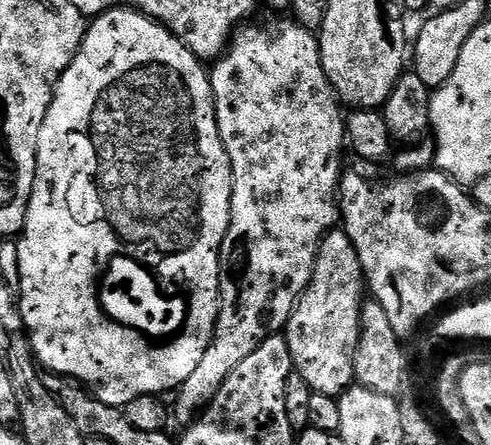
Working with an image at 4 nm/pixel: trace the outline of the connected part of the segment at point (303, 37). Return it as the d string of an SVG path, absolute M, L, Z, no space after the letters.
M293 20L273 21L277 22L270 26L246 25L238 29L225 53L208 71L219 136L231 160L233 191L229 227L221 245L221 307L217 327L207 352L203 352L203 360L199 360L199 368L176 391L175 422L181 428L188 426L208 406L227 376L263 340L282 333L288 326L293 309L309 286L317 249L339 222L341 161L347 155L343 106L327 80L327 72L323 72L318 35Z

